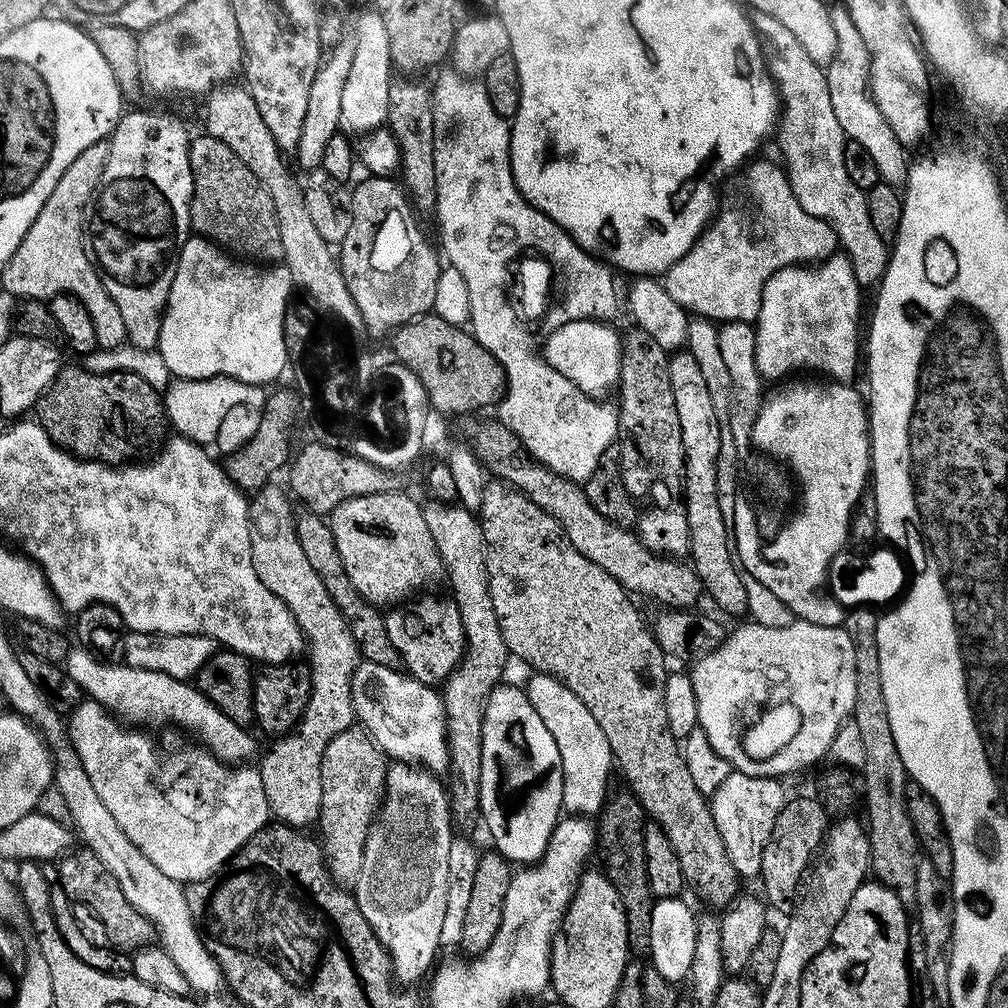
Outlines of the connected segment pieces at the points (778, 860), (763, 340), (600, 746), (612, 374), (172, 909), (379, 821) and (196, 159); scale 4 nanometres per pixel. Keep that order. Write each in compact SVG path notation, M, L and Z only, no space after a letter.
M815 795L796 796L793 800L791 797L787 801L786 811L778 814L774 822L774 830L762 854L759 879L764 880L764 888L768 891L769 901L772 899L776 904L784 904L792 895L793 897L797 895L796 887L799 886L800 879L802 879L802 884L814 857L821 851L829 826L830 817L825 814L823 806L816 800Z
M829 255L823 262L817 263L813 272L808 266L783 268L764 283L754 329L757 370L765 381L783 381L793 374L807 373L804 371L809 368L812 372L821 372L824 375L821 377L832 382L852 382L856 371L859 368L861 371L862 286L847 255L836 255Z
M536 674L526 691L534 710L546 722L546 730L554 734L554 742L558 742L558 754L562 758L562 774L564 775L563 807L569 813L585 818L592 818L603 809L609 799L608 779L614 773L614 761L610 742L606 742L606 734L602 734L602 726L586 710L582 698L574 694L566 685L548 674Z
M597 320L563 321L546 338L544 348L540 350L542 358L548 365L554 366L564 378L569 378L583 393L593 399L601 399L611 387L619 381L621 364L621 346L623 344L619 331L616 332L609 323Z
M66 766L55 769L53 773L53 785L57 788L59 796L64 802L64 806L68 812L67 819L73 828L73 835L77 838L77 841L87 851L92 852L98 862L101 862L111 876L118 882L119 889L122 890L124 898L128 900L135 910L151 921L155 927L155 933L158 937L158 942L165 953L174 960L176 966L180 968L182 974L186 976L190 984L191 991L199 994L212 994L215 993L221 986L223 981L222 972L220 970L220 964L217 963L213 955L211 955L209 947L205 942L203 935L200 933L199 927L196 925L195 916L192 913L191 901L189 900L187 891L184 892L185 887L178 881L171 880L171 878L163 875L156 866L144 854L142 854L140 848L134 846L126 834L123 834L120 827L117 826L117 822L110 815L110 810L106 810L106 806L103 805L102 800L98 797L98 794L94 793L94 786L91 785L90 780L86 777L86 772L79 769L79 767L72 766L68 768Z
M392 762L388 764L388 773L386 774L386 778L384 779L384 795L381 799L379 808L376 809L376 815L373 819L372 825L370 826L370 830L366 834L366 846L362 850L362 870L358 870L358 882L356 883L355 889L354 889L354 895L356 897L356 905L358 906L358 910L362 910L362 918L366 918L366 922L370 926L370 930L374 932L380 945L382 945L382 947L385 948L386 951L388 951L389 963L392 968L393 977L395 978L395 981L397 983L400 983L400 982L404 983L404 984L401 984L404 986L409 985L406 983L412 982L412 984L410 984L411 991L417 994L423 993L425 991L426 985L429 983L430 977L433 975L434 971L436 971L438 967L438 959L436 960L436 951L440 952L442 948L439 942L439 935L442 929L442 920L446 915L446 904L448 900L448 886L450 883L450 842L452 841L452 839L454 839L454 821L452 819L452 810L450 807L450 796L449 796L449 793L445 791L445 789L443 792L443 790L440 788L439 782L436 780L439 780L439 779L437 779L437 777L433 775L433 773L427 770L421 770L419 767L406 764L403 762Z
M207 134L199 135L191 137L189 146L192 163L191 231L215 242L229 253L256 262L283 257L278 214L274 210L274 202L270 202L270 194L266 194L254 170L250 170L250 166L246 166L246 162L242 162L242 158L226 146L226 142Z

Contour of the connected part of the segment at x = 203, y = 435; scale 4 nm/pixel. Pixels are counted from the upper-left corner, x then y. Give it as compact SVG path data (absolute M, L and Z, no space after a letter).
M216 375L210 379L182 379L171 377L164 389L162 399L165 408L165 417L179 435L201 446L208 446L216 441L218 427L222 424L223 416L231 407L248 404L255 407L259 401L261 389L254 384L242 382L232 376Z

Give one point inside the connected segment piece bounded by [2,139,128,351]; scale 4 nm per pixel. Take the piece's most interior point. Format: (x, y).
(54, 249)

